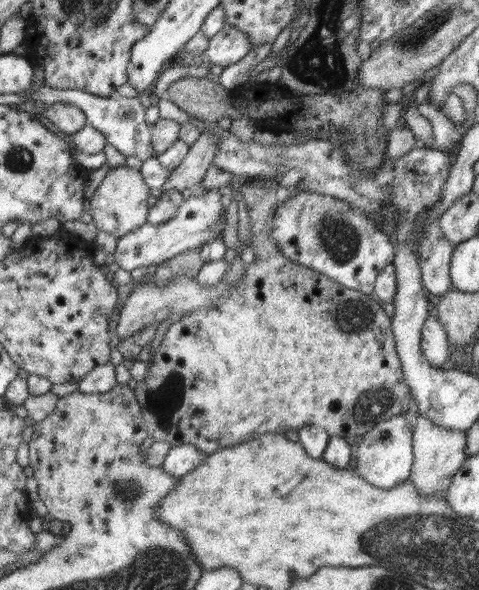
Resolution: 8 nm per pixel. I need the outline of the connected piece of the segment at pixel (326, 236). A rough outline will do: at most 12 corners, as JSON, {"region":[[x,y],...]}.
{"region":[[298,190],[270,228],[284,258],[370,296],[396,247],[345,201]]}

